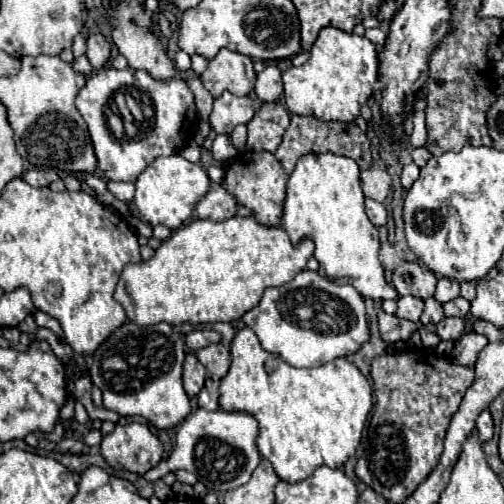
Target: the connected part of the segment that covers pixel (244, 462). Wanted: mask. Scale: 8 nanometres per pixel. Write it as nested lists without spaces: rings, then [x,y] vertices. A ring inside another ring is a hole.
[[[197,409],[179,425],[173,453],[165,461],[143,473],[143,479],[153,483],[163,475],[167,475],[169,471],[185,469],[193,473],[197,481],[201,481],[209,491],[217,491],[217,493],[231,491],[247,483],[251,473],[261,461],[261,455],[255,445],[257,433],[259,433],[257,421],[249,413],[227,413],[223,409],[217,411]]]

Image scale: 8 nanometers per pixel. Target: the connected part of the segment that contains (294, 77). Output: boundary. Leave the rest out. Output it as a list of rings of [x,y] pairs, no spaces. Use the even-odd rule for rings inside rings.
[[[325,27],[313,43],[309,61],[283,73],[287,109],[295,115],[313,115],[321,121],[355,121],[361,113],[361,107],[373,93],[377,75],[377,49],[367,37]]]

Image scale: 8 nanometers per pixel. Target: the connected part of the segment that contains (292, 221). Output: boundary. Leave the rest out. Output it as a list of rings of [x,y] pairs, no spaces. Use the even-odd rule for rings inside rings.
[[[333,153],[301,157],[287,181],[283,227],[289,233],[293,245],[299,245],[301,239],[311,239],[315,243],[313,257],[319,261],[319,273],[323,277],[334,280],[338,284],[352,284],[365,301],[397,299],[397,291],[391,287],[391,283],[385,281],[383,275],[383,265],[379,261],[379,233],[377,227],[365,215],[360,169],[353,159],[333,155]]]

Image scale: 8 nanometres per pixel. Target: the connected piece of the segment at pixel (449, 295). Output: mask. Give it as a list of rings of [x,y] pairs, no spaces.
[[[441,277],[441,279],[437,281],[435,299],[437,299],[439,303],[447,303],[449,299],[455,299],[455,297],[459,297],[459,281]]]

